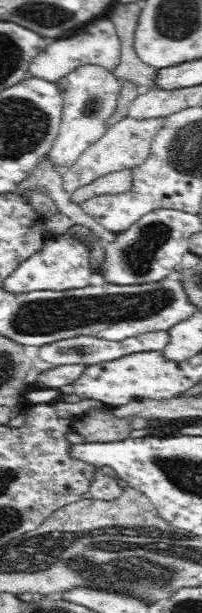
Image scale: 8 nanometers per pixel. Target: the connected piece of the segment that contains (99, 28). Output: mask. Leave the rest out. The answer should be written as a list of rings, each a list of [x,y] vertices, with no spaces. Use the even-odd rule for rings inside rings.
[[[108,17],[98,18],[87,23],[80,34],[66,39],[49,40],[45,51],[40,52],[29,66],[29,75],[35,78],[42,78],[50,83],[66,76],[78,66],[86,64],[98,64],[108,71],[114,73],[121,64],[121,41],[115,24]]]

